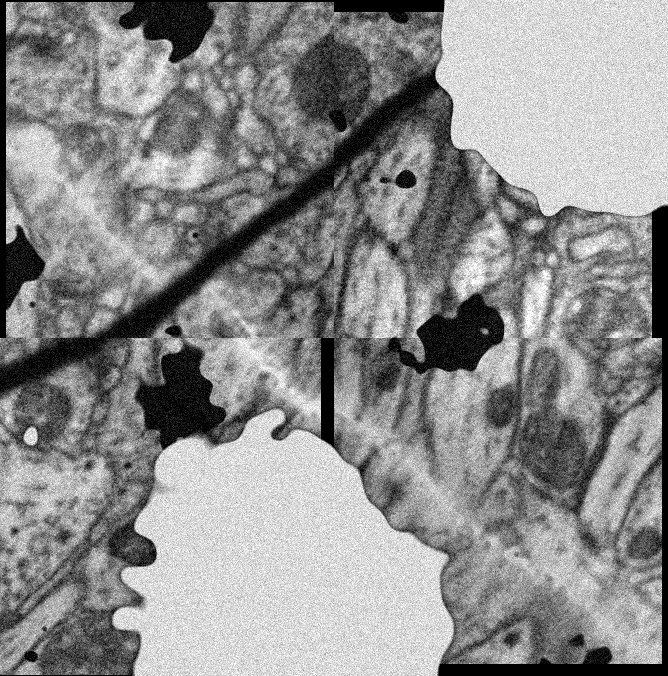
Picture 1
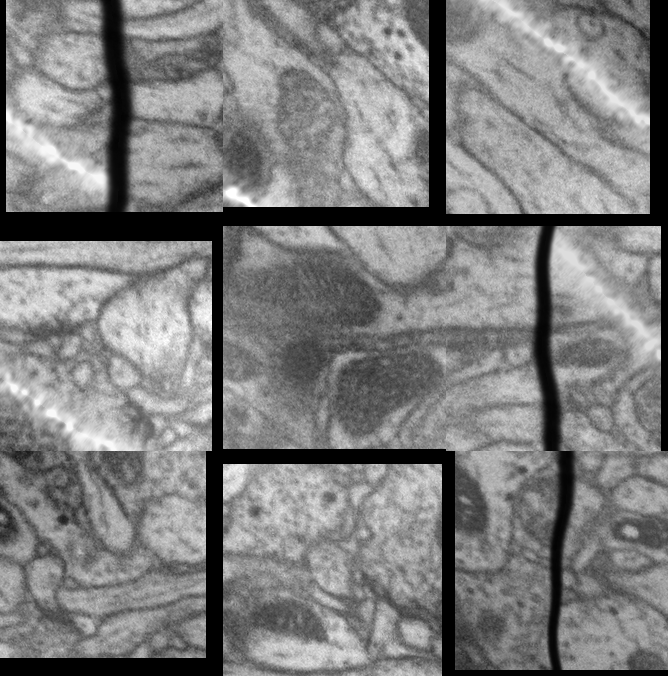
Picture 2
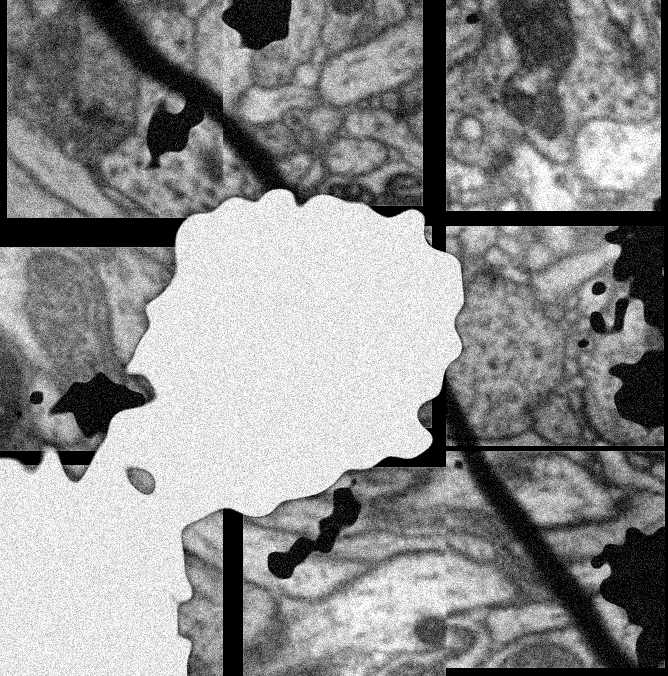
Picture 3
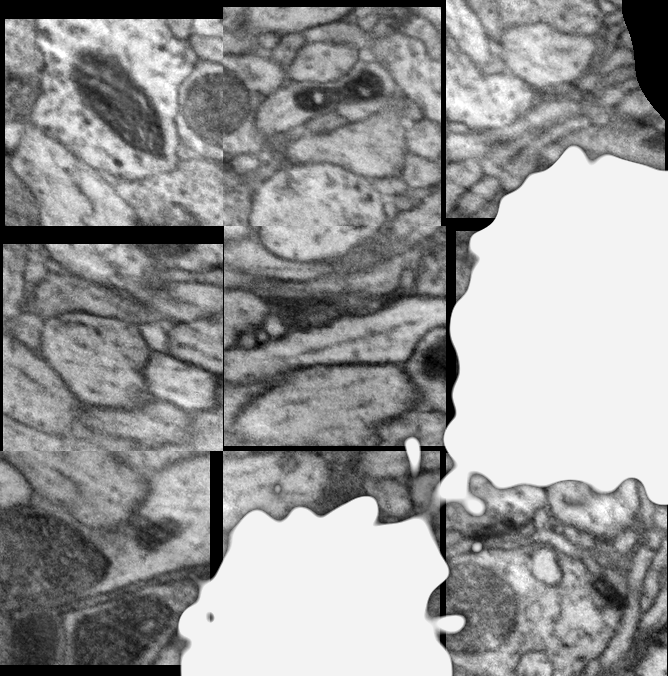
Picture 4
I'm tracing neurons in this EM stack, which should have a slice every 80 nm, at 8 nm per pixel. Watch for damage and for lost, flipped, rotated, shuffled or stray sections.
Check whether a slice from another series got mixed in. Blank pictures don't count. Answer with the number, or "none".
none

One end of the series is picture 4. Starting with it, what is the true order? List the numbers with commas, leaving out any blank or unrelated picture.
4, 2, 3, 1

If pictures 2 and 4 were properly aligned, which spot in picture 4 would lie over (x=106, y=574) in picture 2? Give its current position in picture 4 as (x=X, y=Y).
(x=492, y=111)

